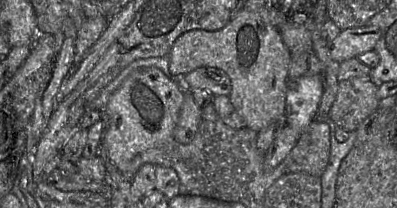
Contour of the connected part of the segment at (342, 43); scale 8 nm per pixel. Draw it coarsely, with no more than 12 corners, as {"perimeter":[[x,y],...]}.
{"perimeter":[[379,29],[342,30],[327,44],[342,63],[374,50]]}

